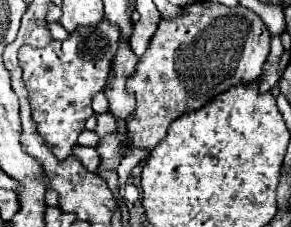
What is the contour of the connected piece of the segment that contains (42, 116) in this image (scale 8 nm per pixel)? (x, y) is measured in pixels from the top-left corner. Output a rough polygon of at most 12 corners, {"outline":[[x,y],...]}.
{"outline":[[118,25],[18,51],[32,118],[74,155],[108,79]]}

